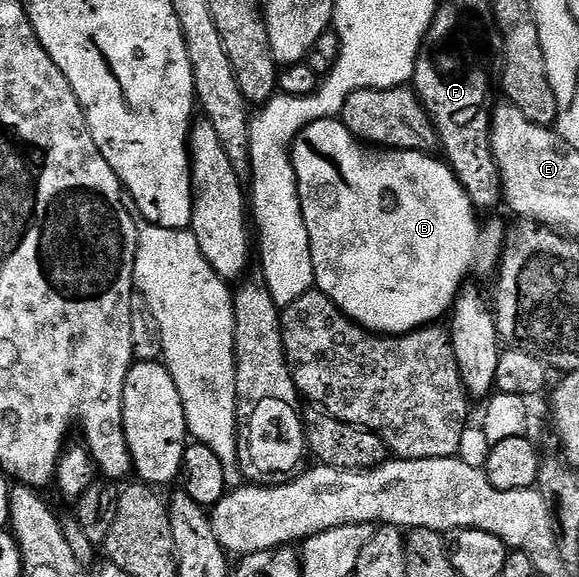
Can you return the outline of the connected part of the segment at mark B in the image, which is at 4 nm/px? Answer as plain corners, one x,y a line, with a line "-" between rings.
326,119
311,123
293,140
291,146
293,170
297,180
297,194
301,204
303,223
307,227
307,239
311,243
311,259
315,267
315,285
338,305
355,324
362,329
368,329
374,335
400,335
410,333
412,329
421,329
432,326
441,316
452,310
453,302
457,300
461,286
470,270
479,273
492,274
496,270
501,259
501,247
505,244
504,224
493,221
484,229
477,219
473,201
470,200
465,189
459,183
456,175
452,173
444,160
437,161
428,152
419,149
382,149
370,147
362,143
347,131
347,127
339,119

